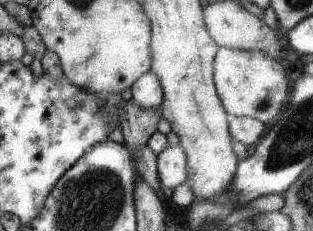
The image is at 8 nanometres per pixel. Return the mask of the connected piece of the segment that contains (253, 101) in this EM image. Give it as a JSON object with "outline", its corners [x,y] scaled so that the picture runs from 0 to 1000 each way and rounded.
{"outline":[[[706,203],[684,264],[681,351],[709,463],[735,498],[792,502],[856,541],[895,463],[920,437],[920,333],[895,255],[869,255],[837,221],[780,221]]]}

